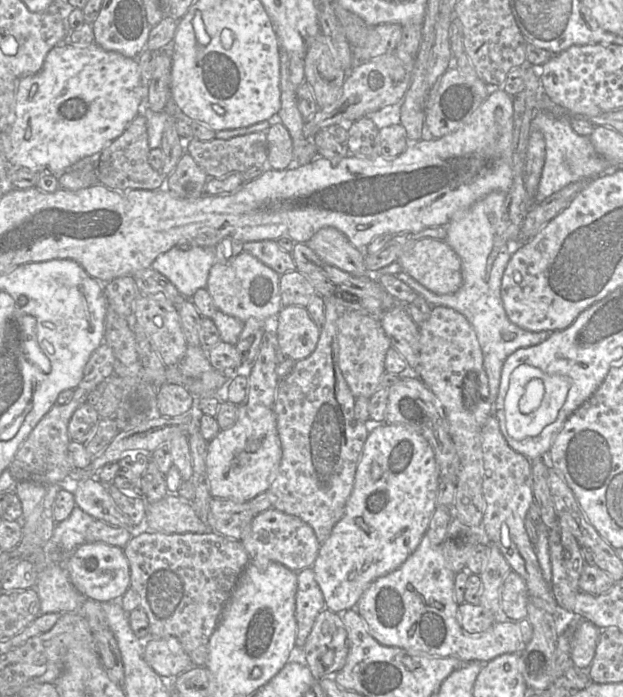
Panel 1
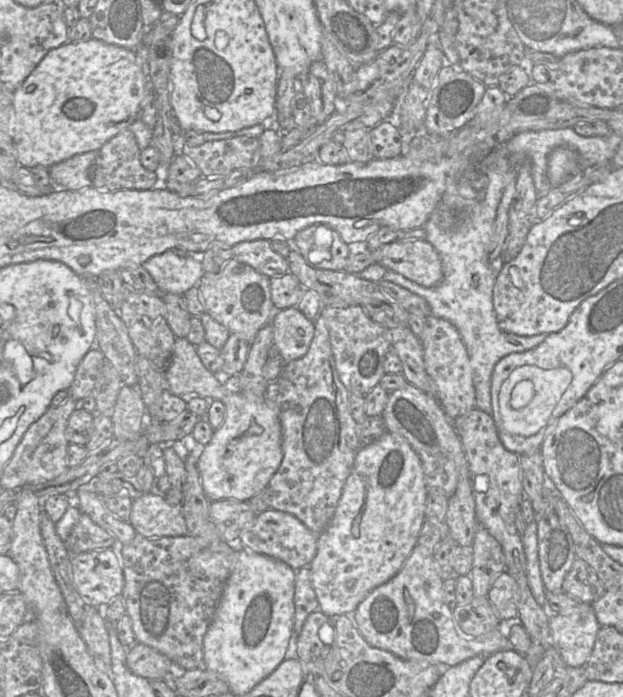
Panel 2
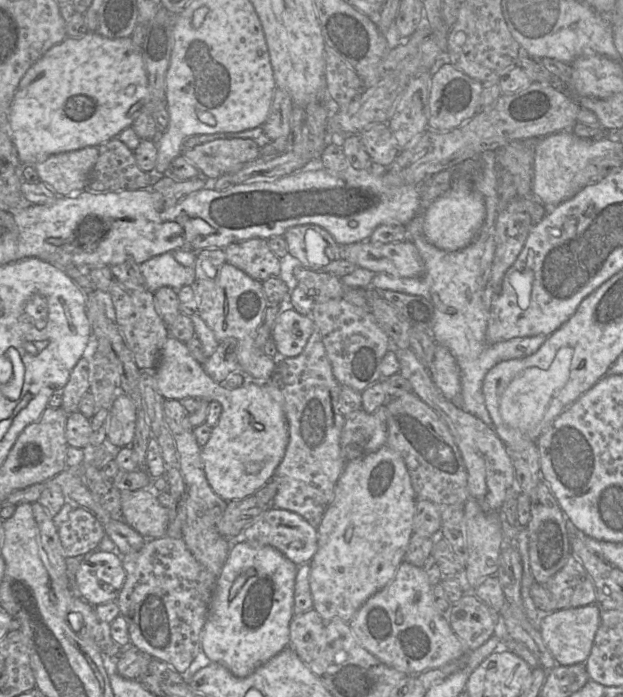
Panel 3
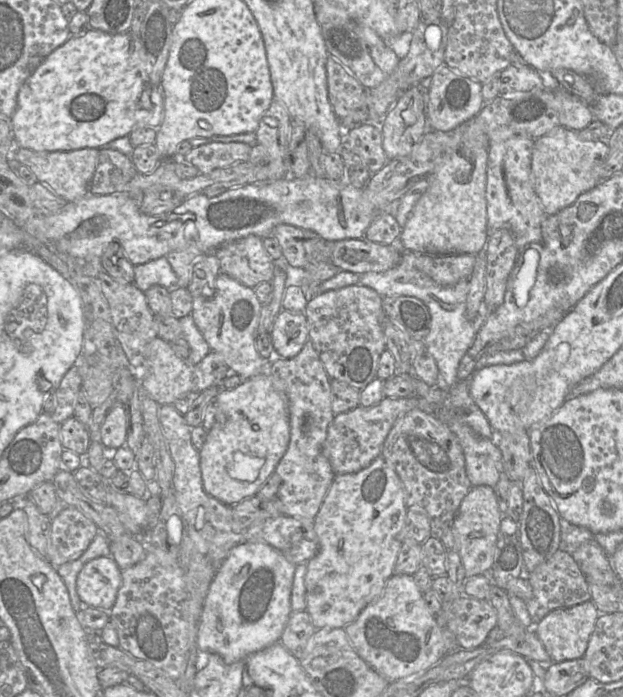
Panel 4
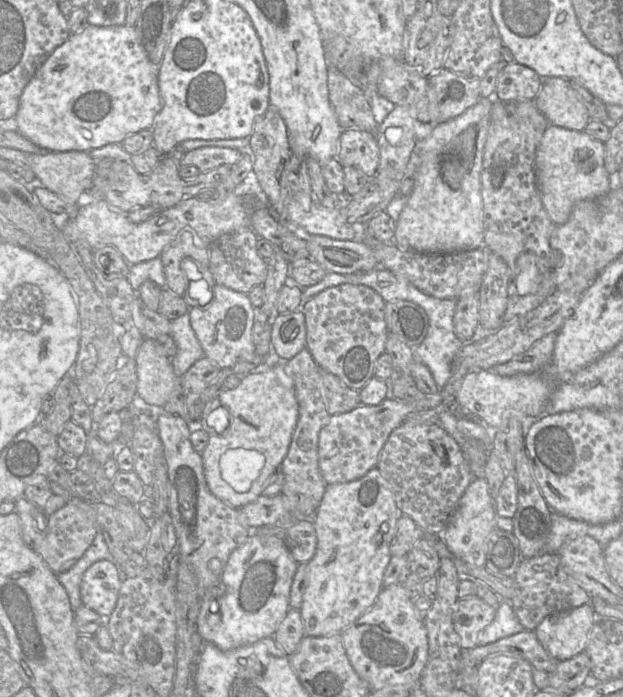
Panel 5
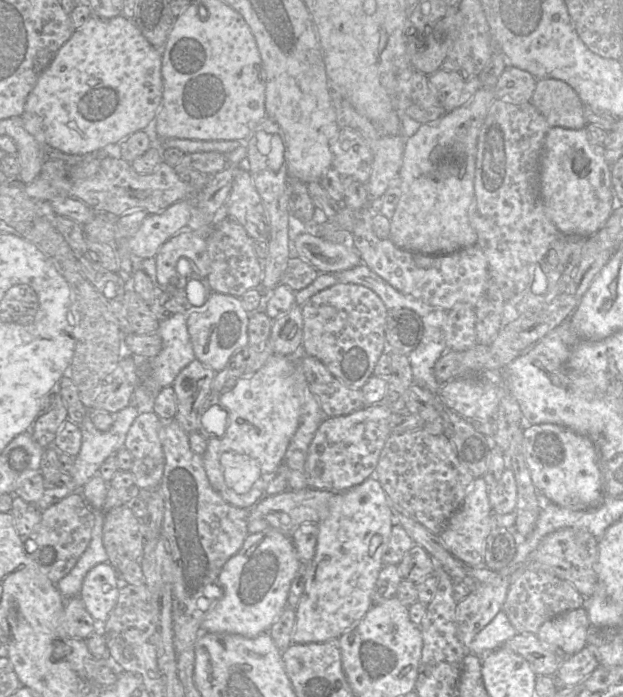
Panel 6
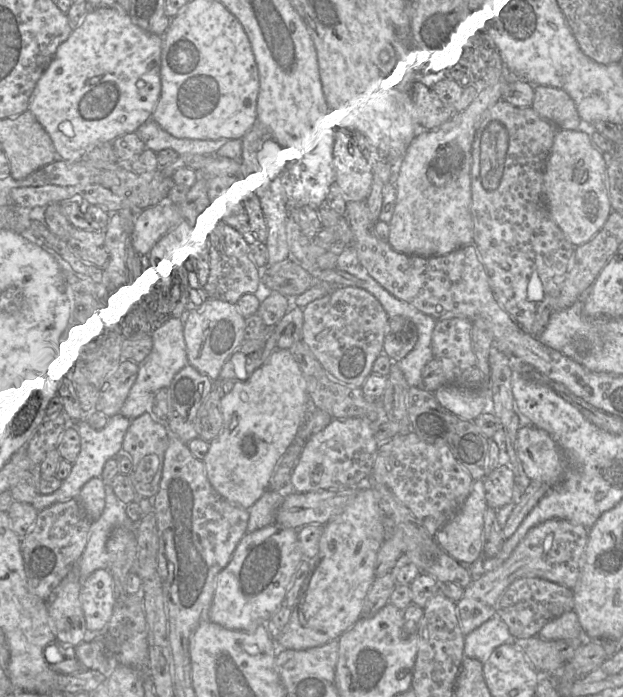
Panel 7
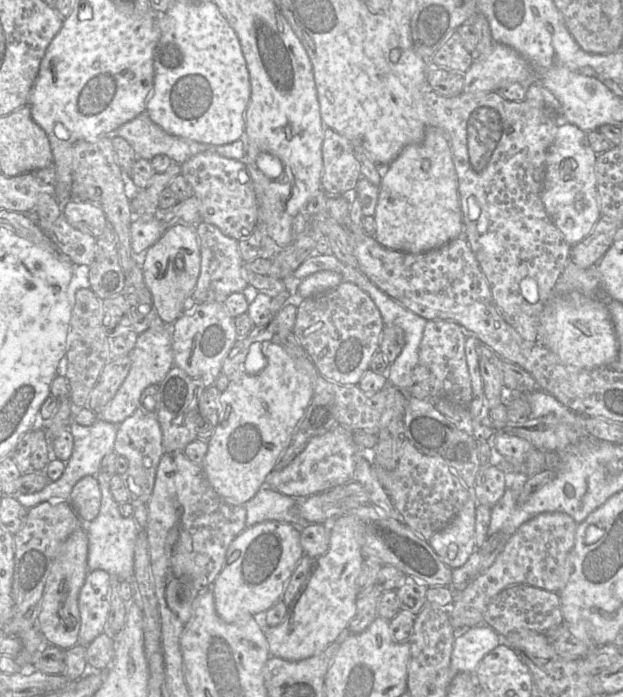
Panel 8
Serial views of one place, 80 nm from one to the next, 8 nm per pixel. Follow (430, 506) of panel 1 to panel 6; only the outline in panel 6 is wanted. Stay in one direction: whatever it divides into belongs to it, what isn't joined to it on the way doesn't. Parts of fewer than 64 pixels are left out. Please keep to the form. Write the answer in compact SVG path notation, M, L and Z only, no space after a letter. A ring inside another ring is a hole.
M374 476L347 491L335 493L330 501L328 517L318 524L315 555L308 563L305 589L295 609L296 627L292 639L294 644L339 639L368 612L372 607L372 595L383 568L382 557L387 549L393 525L391 504Z

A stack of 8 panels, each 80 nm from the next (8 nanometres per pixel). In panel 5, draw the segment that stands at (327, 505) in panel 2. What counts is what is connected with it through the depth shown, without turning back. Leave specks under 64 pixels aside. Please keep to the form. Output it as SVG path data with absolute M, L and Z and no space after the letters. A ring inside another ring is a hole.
M306 347L290 360L283 361L283 370L293 380L299 416L289 450L279 467L284 476L281 493L288 498L294 512L312 519L328 486L319 469L318 440L320 430L329 423L331 416L322 397L321 368Z

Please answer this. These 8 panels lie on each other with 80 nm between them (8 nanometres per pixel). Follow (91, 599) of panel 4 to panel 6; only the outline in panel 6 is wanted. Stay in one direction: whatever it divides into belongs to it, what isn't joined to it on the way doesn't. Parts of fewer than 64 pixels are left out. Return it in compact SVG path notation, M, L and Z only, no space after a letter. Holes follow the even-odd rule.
M109 562L94 566L85 576L79 596L98 624L103 624L116 606L120 576Z

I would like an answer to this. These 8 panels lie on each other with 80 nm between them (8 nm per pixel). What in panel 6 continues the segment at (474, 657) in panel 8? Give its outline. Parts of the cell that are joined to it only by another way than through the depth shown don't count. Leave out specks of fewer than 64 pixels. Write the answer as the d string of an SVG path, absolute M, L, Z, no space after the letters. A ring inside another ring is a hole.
M500 610L493 620L478 632L472 642L465 648L468 653L484 657L488 653L501 648L507 640L513 638L516 634L518 633L507 615L503 610Z

